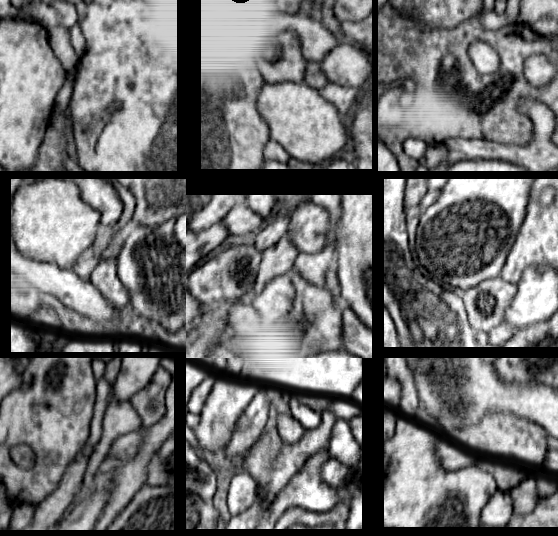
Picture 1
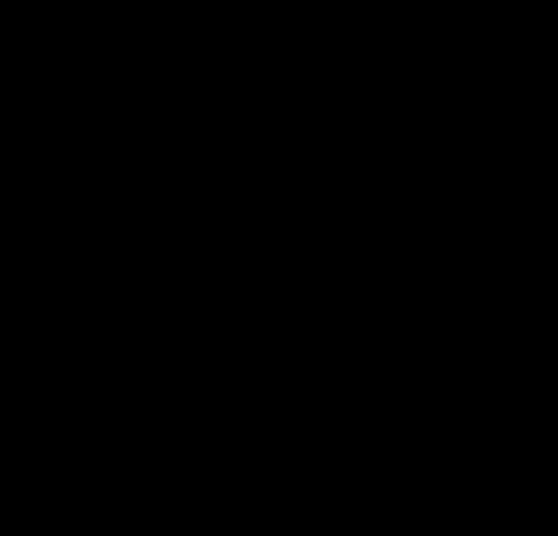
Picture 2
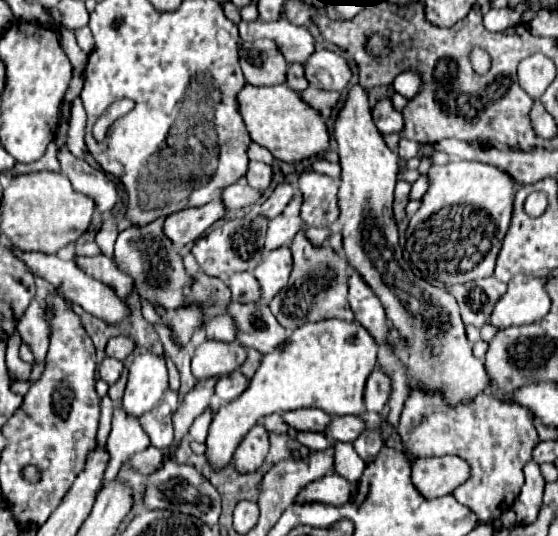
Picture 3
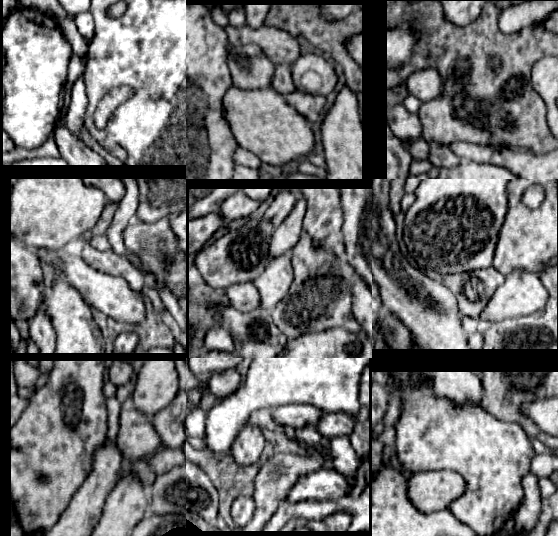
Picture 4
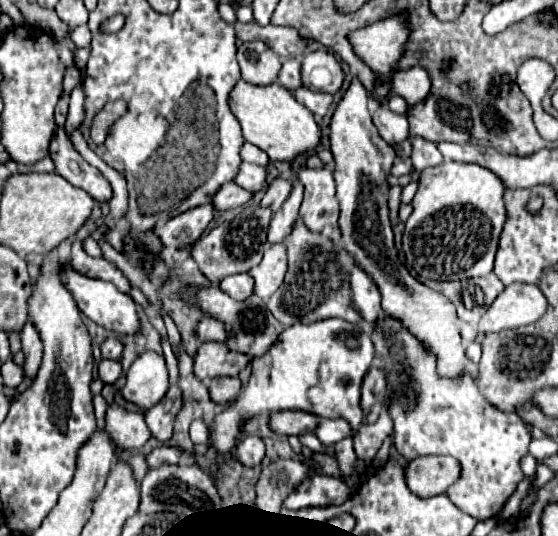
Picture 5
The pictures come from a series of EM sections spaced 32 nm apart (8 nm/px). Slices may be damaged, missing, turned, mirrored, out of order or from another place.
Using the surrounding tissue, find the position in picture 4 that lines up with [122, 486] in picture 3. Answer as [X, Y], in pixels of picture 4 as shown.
[132, 489]

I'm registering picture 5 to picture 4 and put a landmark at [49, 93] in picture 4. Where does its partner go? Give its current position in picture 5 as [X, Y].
[47, 107]

